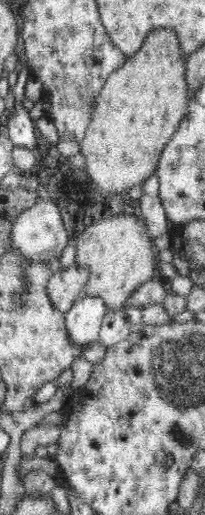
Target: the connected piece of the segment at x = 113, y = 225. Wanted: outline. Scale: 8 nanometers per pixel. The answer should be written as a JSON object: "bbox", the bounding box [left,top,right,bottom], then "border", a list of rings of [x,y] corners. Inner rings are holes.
{"bbox":[75,213,157,312],"border":[[[121,213],[99,220],[83,230],[75,239],[75,264],[89,271],[84,288],[86,296],[101,297],[108,312],[125,310],[129,297],[155,276],[157,252],[144,221]]]}

